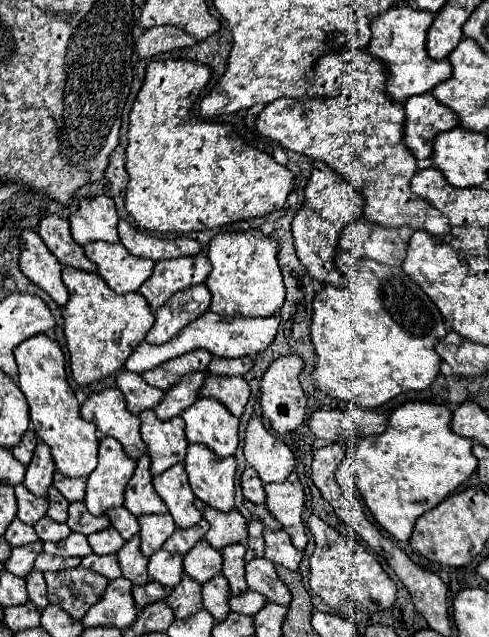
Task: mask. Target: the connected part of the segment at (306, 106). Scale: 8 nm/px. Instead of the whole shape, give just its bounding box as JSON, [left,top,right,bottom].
[257,51,449,237]

